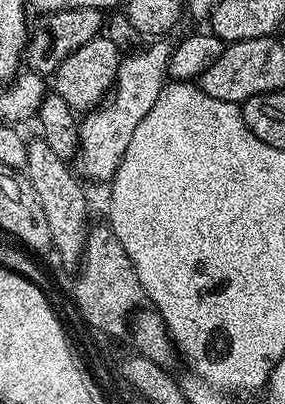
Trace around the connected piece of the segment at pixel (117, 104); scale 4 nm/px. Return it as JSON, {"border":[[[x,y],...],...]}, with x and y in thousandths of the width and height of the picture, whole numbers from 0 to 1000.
{"border":[[[530,101],[519,116],[474,126],[463,136],[435,134],[418,151],[418,178],[404,193],[404,213],[375,243],[344,265],[302,277],[277,307],[277,371],[270,423],[295,446],[361,443],[386,448],[418,416],[425,389],[439,389],[439,369],[453,369],[453,349],[467,342],[467,319],[495,309],[509,280],[537,270],[551,240],[572,228],[593,196],[586,161],[600,149],[596,104]]]}

